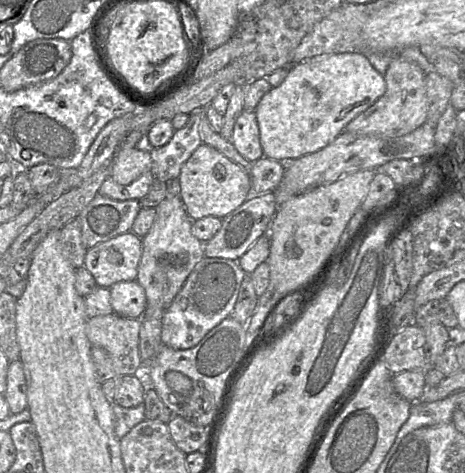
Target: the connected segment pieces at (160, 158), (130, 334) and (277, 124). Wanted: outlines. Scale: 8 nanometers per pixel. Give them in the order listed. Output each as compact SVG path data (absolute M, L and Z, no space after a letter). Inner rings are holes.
M206 108L195 109L189 115L187 124L183 128L175 130L167 144L151 151L151 172L154 179L168 183L177 182L183 164L202 144L199 126L205 116Z
M113 312L88 318L85 332L92 346L106 350L117 376L124 376L134 375L141 366L140 329L140 319Z
M360 52L321 54L291 65L282 84L271 88L255 109L264 156L287 163L325 148L351 120L373 105L385 91L384 76Z

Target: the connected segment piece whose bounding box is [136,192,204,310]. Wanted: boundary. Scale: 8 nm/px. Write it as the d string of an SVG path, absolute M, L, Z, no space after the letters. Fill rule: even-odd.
M170 192L155 209L154 223L142 238L142 255L136 280L145 289L147 304L166 310L195 266L203 259L204 243L194 236L193 220L177 192Z

